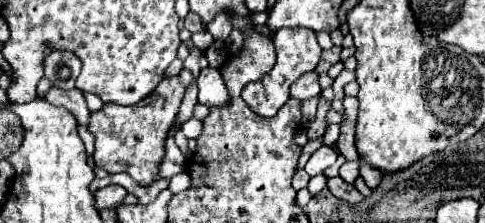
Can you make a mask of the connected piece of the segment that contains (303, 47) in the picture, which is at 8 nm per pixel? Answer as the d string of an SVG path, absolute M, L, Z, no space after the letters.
M280 29L274 33L272 43L276 47L276 65L270 73L266 73L262 79L248 83L242 89L242 99L246 101L246 105L262 115L262 117L274 117L278 113L278 109L286 103L286 99L290 97L290 85L302 77L308 71L314 71L320 59L320 45L316 41L316 33L310 29Z

